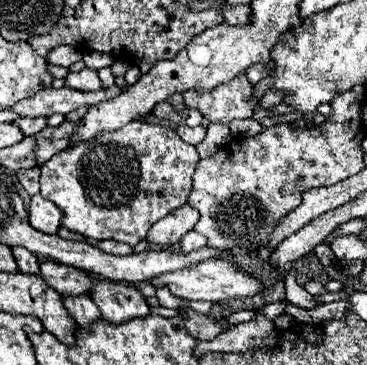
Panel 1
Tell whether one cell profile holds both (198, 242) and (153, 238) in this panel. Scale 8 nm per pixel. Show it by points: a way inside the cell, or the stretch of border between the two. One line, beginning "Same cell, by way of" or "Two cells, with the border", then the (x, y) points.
Two cells, with the border (177, 247), (179, 242), (182, 240), (182, 237), (184, 237), (184, 235), (186, 235), (188, 231), (193, 230)

